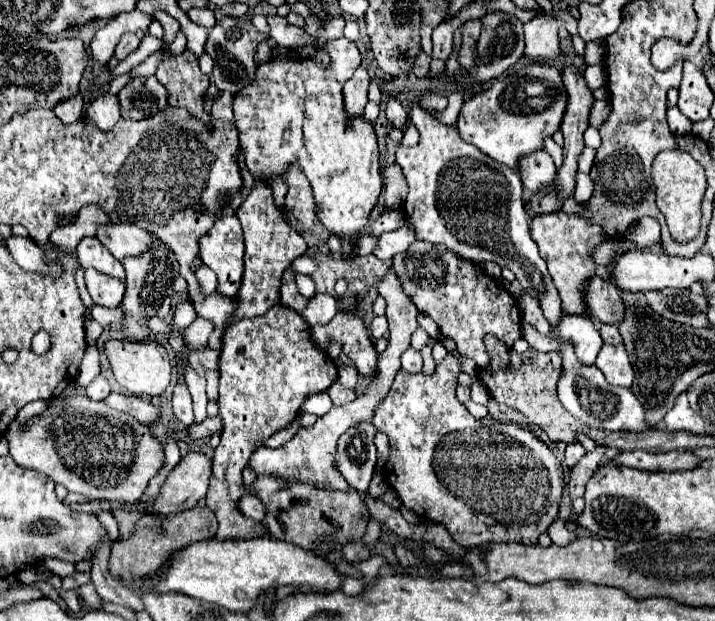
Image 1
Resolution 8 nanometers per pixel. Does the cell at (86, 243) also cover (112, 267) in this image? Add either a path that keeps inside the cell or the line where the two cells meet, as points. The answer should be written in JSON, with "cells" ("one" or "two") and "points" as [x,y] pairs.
{"cells":"one","points":[[83,248]]}

